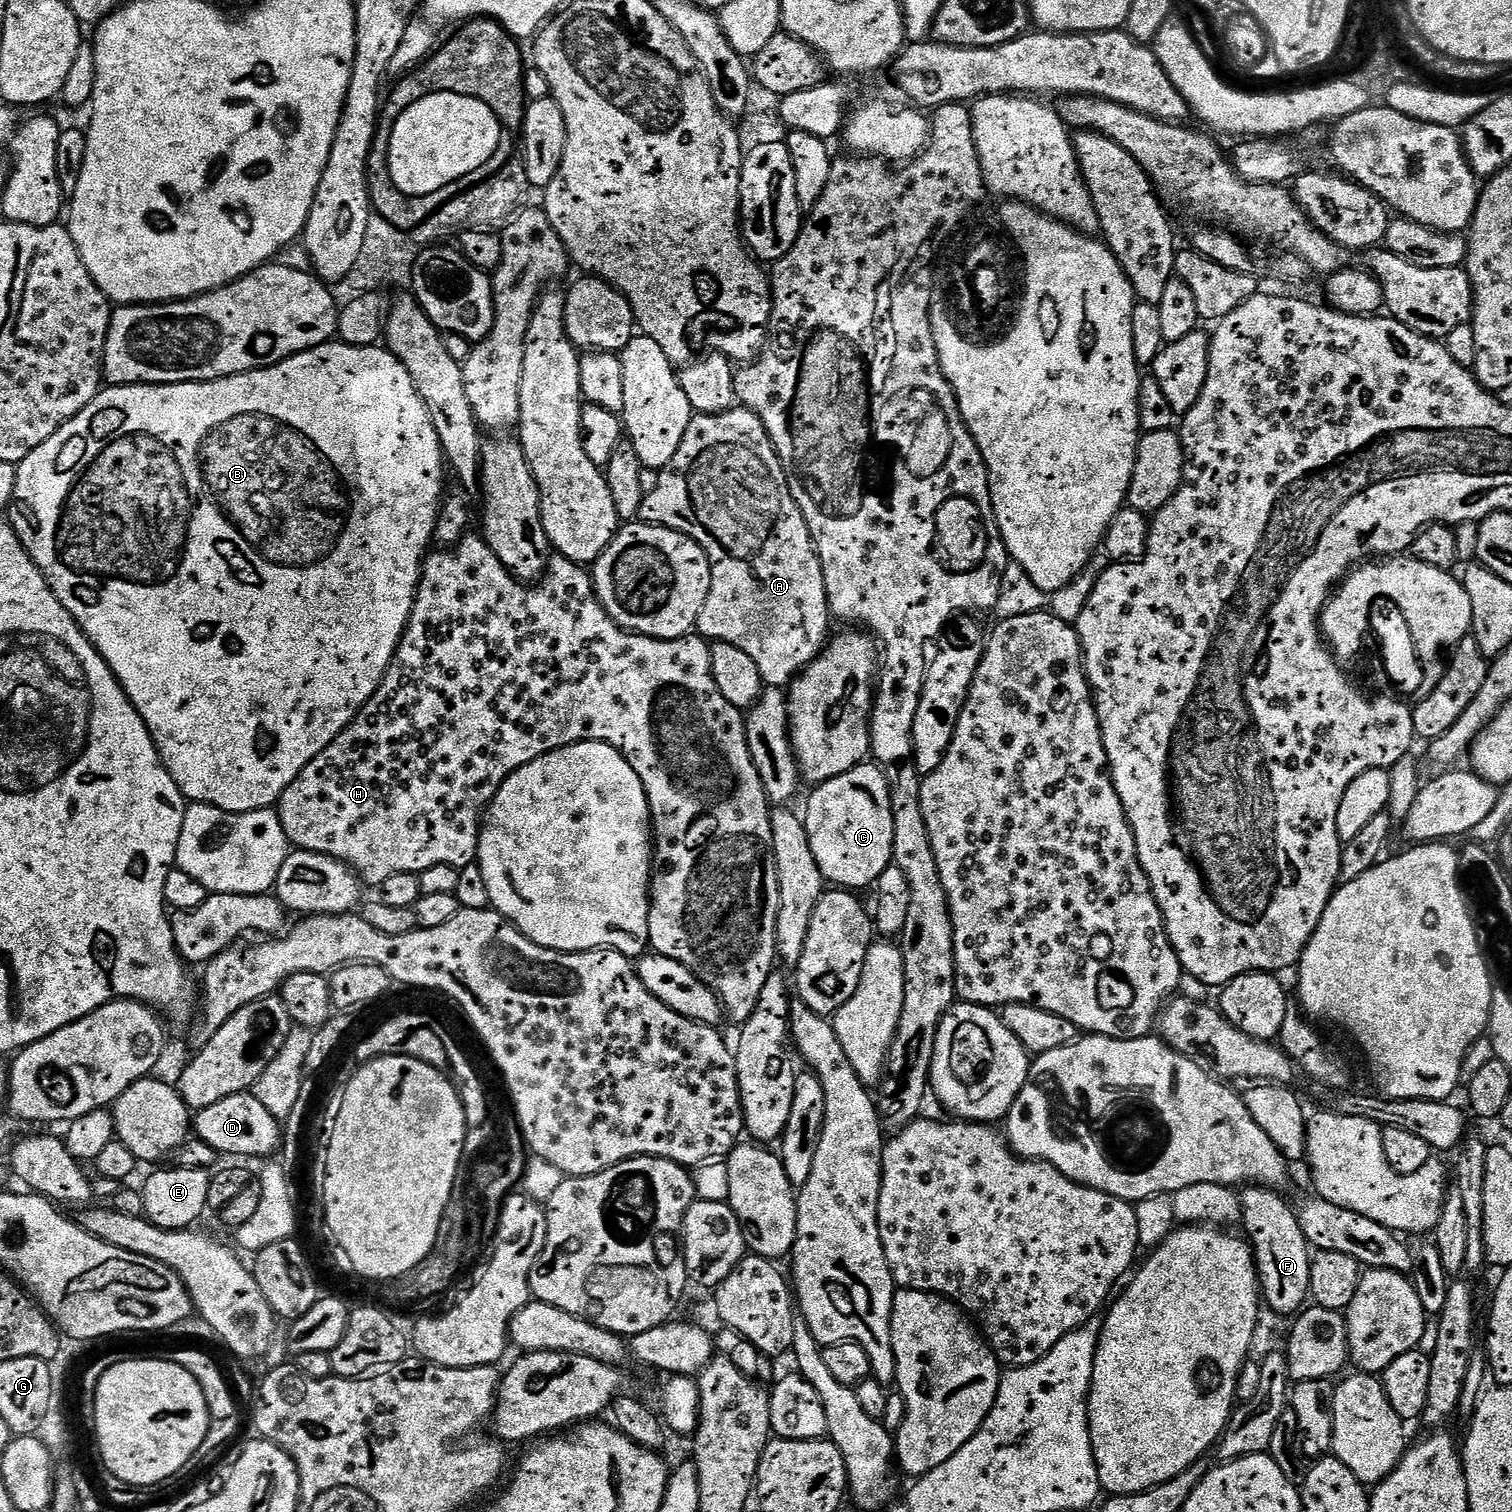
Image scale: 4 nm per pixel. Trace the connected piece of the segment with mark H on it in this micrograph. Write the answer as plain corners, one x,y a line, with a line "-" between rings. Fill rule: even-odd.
465,535
460,543
451,550
436,551
429,551
425,559
424,570
420,575
420,589
416,592
416,604
412,607
412,616
408,619
408,629
406,629
404,637
400,640
400,646
396,650
396,657
393,658
392,665
388,667
388,673
384,675
384,681
378,686
376,693
366,702
364,709
350,722
350,726
346,726
346,730
342,730
342,734
338,734
338,738
334,738
334,742
330,742
330,746
326,746
326,750
322,750
322,754
318,754
318,758
314,758
310,762
310,766
306,766
306,770
302,770
302,774
298,774
298,778
294,778
294,782
290,786
286,786
286,790
281,794
278,801
278,811
282,826
288,835
289,845
306,852
317,852
323,856
332,856
336,860
344,861
350,868
359,873
365,885
376,884
376,886
383,886
386,878
390,878
393,874
402,874
403,872
419,874
430,870
430,866
438,866
439,864
449,864
455,868
462,869
476,860
478,846
480,845
480,825
485,812
488,811
489,804
498,794
498,790
506,777
514,774
514,770
534,762
534,758
538,758
542,754
553,752
559,748
565,748
571,744
577,744
580,740
585,739
584,724
588,724
587,735
593,740
602,740
605,744
613,744
615,748
620,749
620,753
635,766
638,778
642,778
644,788
648,791
648,805
652,808
652,823
654,825
654,871
650,885
650,907
648,910
650,914
650,934
648,935
648,940
651,951
658,956
674,958
674,962
682,962
687,968
697,969
700,975
708,981
708,985
724,1001
725,1013
729,1017
733,1016
737,1022
748,1020
758,1006
758,998
762,994
762,986
766,986
766,982
772,977
774,971
772,963
777,963
778,960
780,871
776,865
776,851
774,850
774,830
772,829
772,813
774,808
770,803
768,791
764,788
764,783
758,772
758,766
750,752
745,713
741,709
734,707
730,702
726,702
726,698
722,696
722,690
718,690
718,682
714,680
714,674
712,673
712,649
709,641
696,634
689,634
677,640
655,640
649,636
637,636
635,632
621,628
613,620
611,611
601,604
599,597
596,596
596,585
593,583
591,571
587,567
575,564
573,560
568,560
562,555
557,555
549,563
547,573
539,581
538,586
529,586
527,583
517,580
509,572
508,568
496,557
494,550
488,545
487,539
483,535

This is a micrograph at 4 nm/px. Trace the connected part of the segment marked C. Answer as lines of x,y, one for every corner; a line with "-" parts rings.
875,762
859,764
846,774
838,774
811,789
808,813
803,813
802,819
810,838
810,848
814,850
816,861
829,885
839,886
844,890
860,890
856,888
864,888
867,884
868,887
875,885
888,865
893,863
895,824
892,790
889,773

